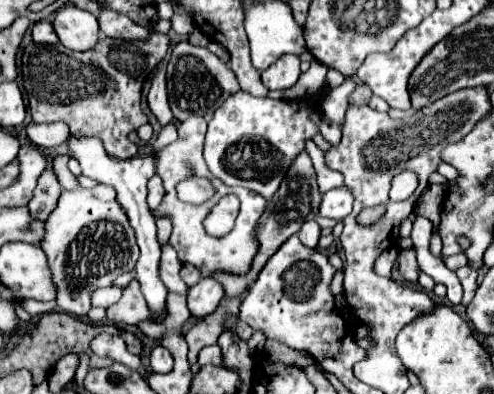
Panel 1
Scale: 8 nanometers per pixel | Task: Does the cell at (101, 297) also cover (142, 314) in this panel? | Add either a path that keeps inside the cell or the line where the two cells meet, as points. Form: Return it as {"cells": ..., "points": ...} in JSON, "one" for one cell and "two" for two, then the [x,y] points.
{"cells":"two","points":[[106,308],[110,307],[111,305],[114,305],[115,303],[117,303],[117,301],[119,301],[119,299],[122,297],[123,289]]}

